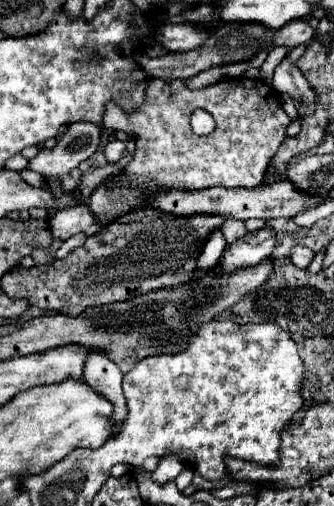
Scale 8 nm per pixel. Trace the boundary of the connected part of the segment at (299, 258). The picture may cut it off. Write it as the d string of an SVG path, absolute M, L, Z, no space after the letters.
M295 246L291 250L291 262L299 268L307 268L313 262L313 256L315 256L315 252L307 246Z

